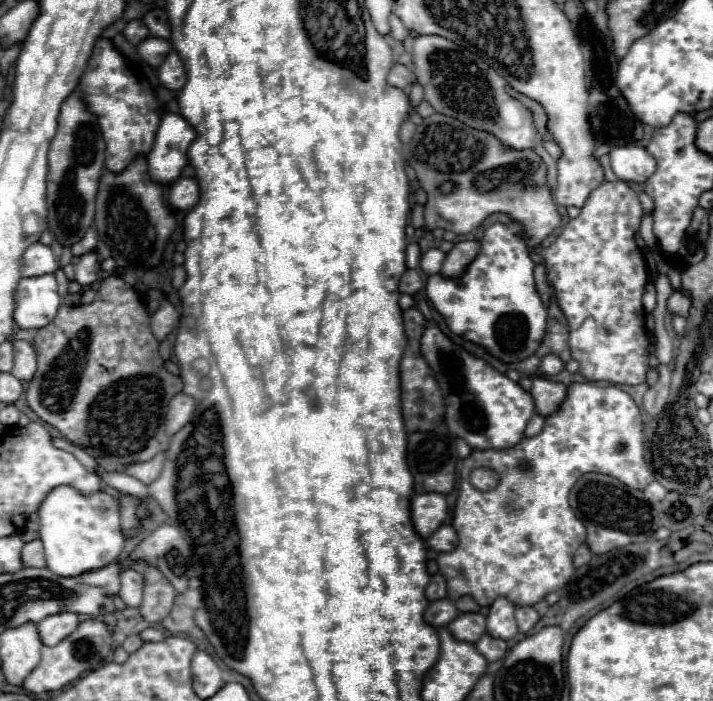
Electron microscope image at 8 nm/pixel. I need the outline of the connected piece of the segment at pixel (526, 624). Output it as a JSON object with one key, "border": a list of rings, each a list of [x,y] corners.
{"border":[[[516,607],[516,621],[518,621],[518,629],[526,633],[536,625],[538,613],[534,607]]]}

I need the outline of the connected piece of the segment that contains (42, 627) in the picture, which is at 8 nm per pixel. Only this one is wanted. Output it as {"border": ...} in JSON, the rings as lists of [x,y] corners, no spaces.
{"border":[[[50,615],[38,623],[38,635],[44,645],[56,645],[78,627],[78,615]]]}

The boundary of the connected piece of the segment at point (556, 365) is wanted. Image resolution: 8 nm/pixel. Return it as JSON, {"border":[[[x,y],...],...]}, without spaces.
{"border":[[[546,355],[546,357],[542,359],[542,363],[540,363],[540,373],[542,373],[544,377],[554,377],[554,375],[558,375],[562,369],[564,369],[564,363],[562,363],[556,355]]]}

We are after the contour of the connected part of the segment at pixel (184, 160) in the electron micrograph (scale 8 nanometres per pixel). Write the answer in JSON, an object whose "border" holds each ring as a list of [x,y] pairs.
{"border":[[[166,113],[156,131],[154,147],[148,153],[148,175],[152,175],[152,179],[156,179],[156,183],[162,183],[162,185],[168,185],[180,179],[182,169],[188,165],[188,147],[194,139],[196,139],[196,131],[182,115]]]}

